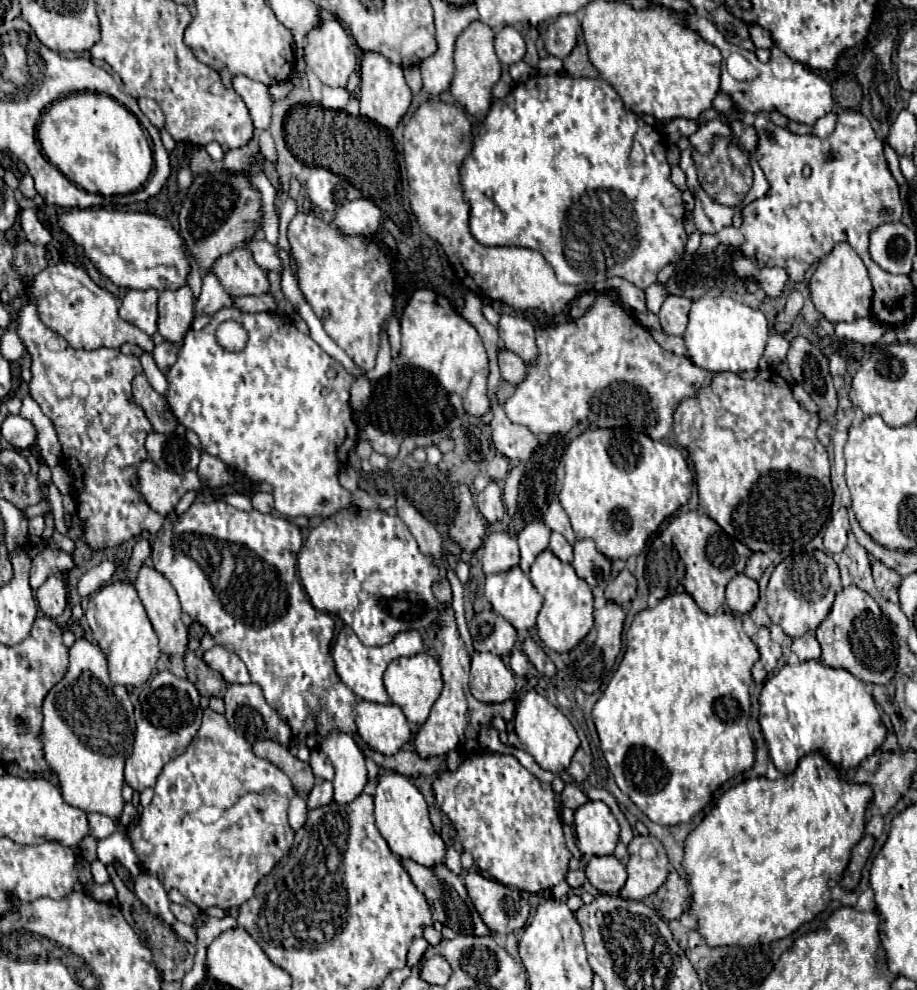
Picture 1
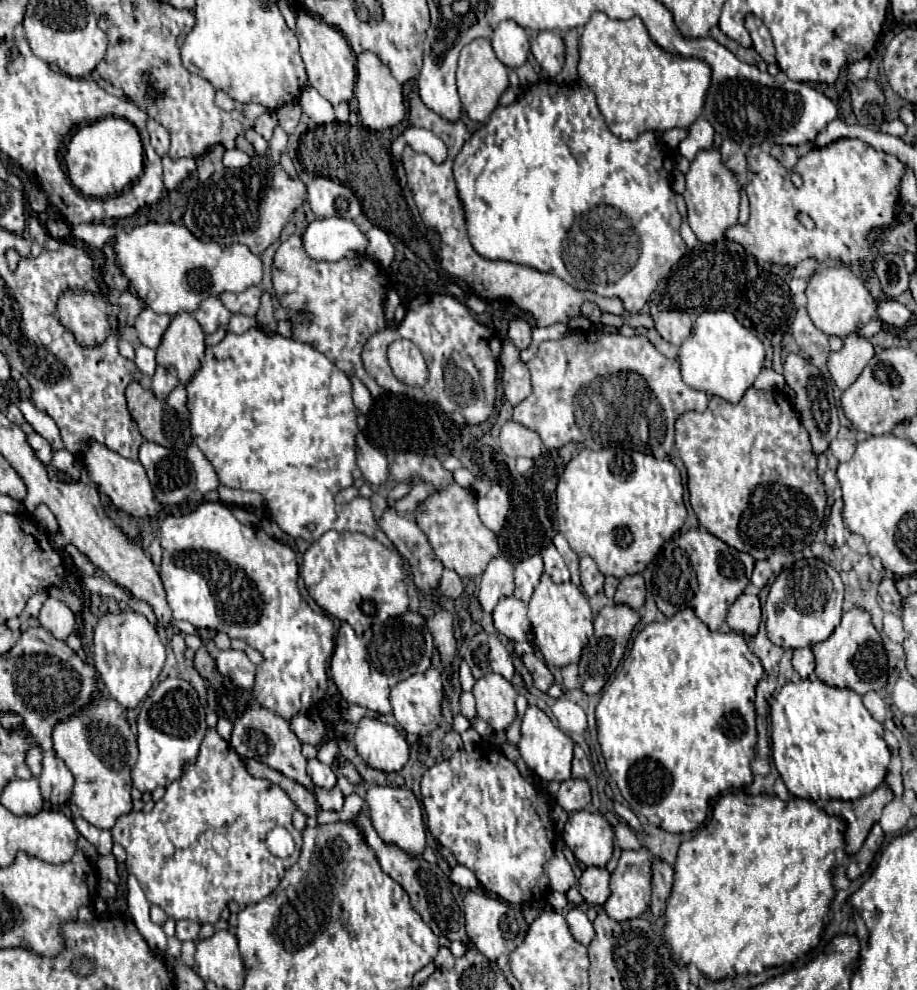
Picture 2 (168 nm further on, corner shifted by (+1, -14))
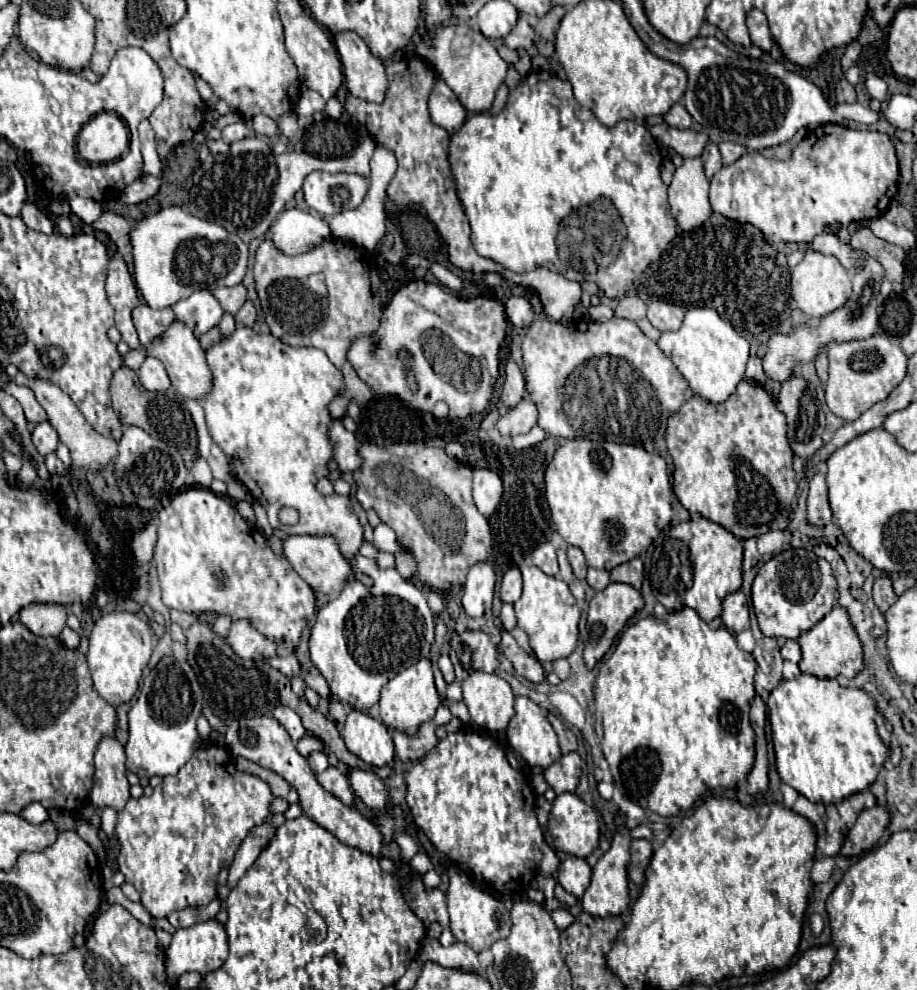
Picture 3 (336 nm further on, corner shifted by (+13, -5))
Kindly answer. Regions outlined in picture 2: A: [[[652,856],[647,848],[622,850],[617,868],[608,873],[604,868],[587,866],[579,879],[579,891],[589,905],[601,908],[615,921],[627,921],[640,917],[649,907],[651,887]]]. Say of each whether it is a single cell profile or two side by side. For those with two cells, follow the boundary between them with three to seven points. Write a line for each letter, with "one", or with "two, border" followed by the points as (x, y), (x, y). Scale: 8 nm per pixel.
A: two, border (610, 873), (608, 882), (610, 894), (601, 907)

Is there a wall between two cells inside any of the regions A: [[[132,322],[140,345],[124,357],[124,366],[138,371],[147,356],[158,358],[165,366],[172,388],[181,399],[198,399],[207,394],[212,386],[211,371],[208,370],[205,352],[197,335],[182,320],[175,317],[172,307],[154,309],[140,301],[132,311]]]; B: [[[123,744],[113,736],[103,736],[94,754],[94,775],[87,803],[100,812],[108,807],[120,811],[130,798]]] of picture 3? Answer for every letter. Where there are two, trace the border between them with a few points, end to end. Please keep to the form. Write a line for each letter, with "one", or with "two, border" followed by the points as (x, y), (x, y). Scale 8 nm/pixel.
A: two, border (175, 318), (147, 345), (140, 345)
B: one

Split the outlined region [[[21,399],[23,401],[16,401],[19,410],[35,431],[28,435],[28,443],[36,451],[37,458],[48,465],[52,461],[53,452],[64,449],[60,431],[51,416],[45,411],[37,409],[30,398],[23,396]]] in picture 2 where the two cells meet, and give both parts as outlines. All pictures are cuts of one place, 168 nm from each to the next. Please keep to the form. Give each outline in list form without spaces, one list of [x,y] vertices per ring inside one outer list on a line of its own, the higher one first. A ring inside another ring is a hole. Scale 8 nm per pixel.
[[[23,396],[21,399],[23,401],[17,400],[16,403],[21,413],[23,413],[26,422],[29,423],[34,431],[41,435],[41,437],[47,439],[47,442],[50,443],[51,448],[53,448],[53,452],[64,449],[60,431],[55,421],[51,419],[51,416],[45,411],[37,409],[30,398]]]
[[[37,432],[28,435],[28,443],[31,444],[34,451],[36,451],[37,458],[48,465],[52,461],[53,457],[53,448],[51,448],[51,444],[47,442],[47,439],[44,439]]]

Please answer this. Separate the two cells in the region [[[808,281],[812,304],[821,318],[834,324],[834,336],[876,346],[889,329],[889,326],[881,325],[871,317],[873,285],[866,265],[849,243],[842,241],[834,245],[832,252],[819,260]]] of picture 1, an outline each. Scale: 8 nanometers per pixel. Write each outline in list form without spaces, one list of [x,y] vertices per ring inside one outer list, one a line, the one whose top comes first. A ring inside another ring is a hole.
[[[842,241],[834,245],[832,252],[819,260],[808,281],[812,304],[821,318],[830,323],[851,322],[871,316],[873,285],[866,265],[849,243]]]
[[[864,317],[851,322],[839,322],[834,324],[834,336],[850,339],[852,342],[870,344],[876,346],[880,337],[889,329],[889,326],[881,325],[873,317]]]

